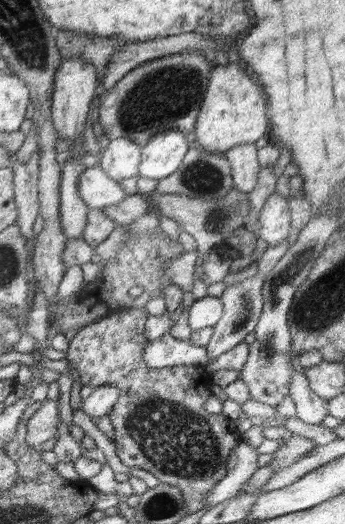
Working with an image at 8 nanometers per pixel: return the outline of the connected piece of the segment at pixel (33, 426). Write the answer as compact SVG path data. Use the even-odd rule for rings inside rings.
M45 400L35 416L28 421L28 446L39 450L42 443L46 443L56 435L57 426L61 423L58 411L59 400Z

